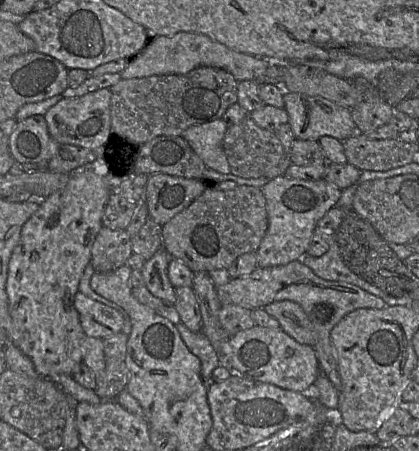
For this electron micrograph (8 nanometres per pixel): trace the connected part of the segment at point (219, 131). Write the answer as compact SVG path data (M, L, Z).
M217 119L191 126L181 137L188 142L208 169L230 174L231 168L223 149L223 139L227 129L228 125L222 119Z

